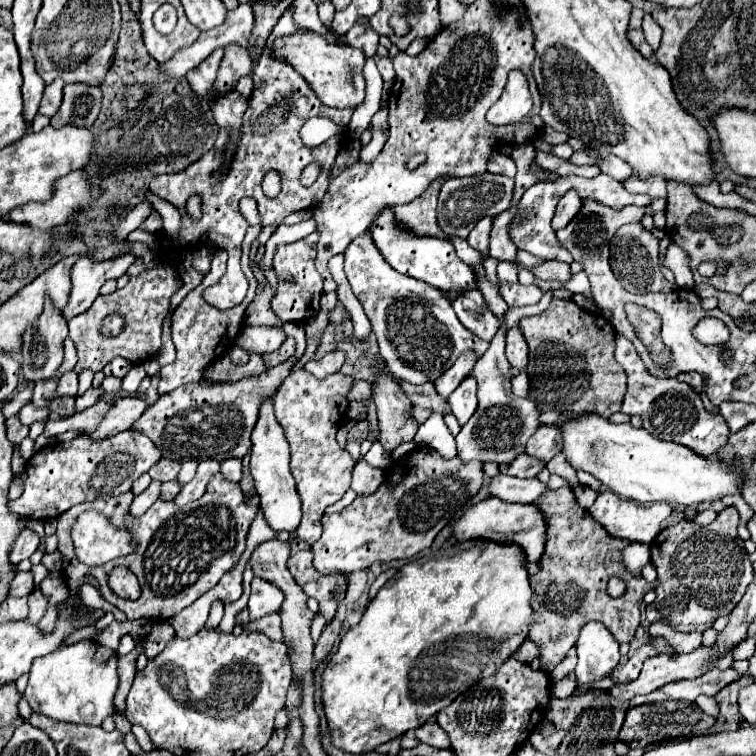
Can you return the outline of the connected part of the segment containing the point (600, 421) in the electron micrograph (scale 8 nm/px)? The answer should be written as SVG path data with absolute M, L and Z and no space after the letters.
M586 415L560 423L564 433L562 451L574 469L592 473L600 483L610 487L616 495L638 503L680 503L684 507L716 503L724 495L740 493L746 481L746 471L740 459L726 463L718 457L700 457L692 449L660 441L644 429L634 429L628 423L616 425L600 415Z

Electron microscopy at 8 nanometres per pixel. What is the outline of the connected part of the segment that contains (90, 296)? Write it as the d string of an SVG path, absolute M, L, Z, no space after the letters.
M132 253L110 257L106 261L94 261L92 257L80 257L72 267L72 293L64 309L64 319L72 319L84 313L98 297L106 279L118 279L136 261Z

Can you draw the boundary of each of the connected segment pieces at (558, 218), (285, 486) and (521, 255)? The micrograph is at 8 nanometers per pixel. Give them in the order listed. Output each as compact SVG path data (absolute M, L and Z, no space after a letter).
M572 189L558 201L556 207L556 215L552 219L552 229L562 229L568 225L568 221L580 211L580 199L576 197L576 193L572 193Z
M264 399L260 405L258 421L252 431L252 451L250 451L250 471L256 481L256 491L260 497L260 507L264 511L264 517L268 525L274 531L294 531L300 523L300 497L296 491L294 477L290 473L288 461L290 461L290 451L288 451L288 441L284 437L282 425L274 417L272 409L272 399Z
M522 249L516 253L516 265L518 265L518 267L528 267L528 269L532 269L532 267L538 265L538 263L542 263L542 259L538 259L538 257L530 255L530 253L524 253Z

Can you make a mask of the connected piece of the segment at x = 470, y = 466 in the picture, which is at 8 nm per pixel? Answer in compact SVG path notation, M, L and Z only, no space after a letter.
M418 445L412 453L394 461L394 465L384 475L384 481L372 495L358 495L346 509L322 517L322 537L312 545L314 567L320 573L352 573L368 569L374 561L388 563L394 559L412 559L422 549L428 549L432 545L434 537L442 531L442 527L446 527L462 513L466 503L482 489L482 485L484 469L480 461L464 463L460 461L460 457L444 459L436 449Z

